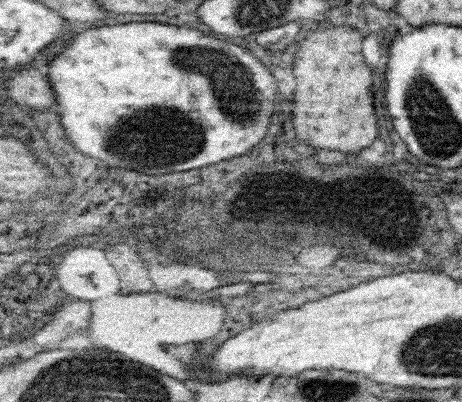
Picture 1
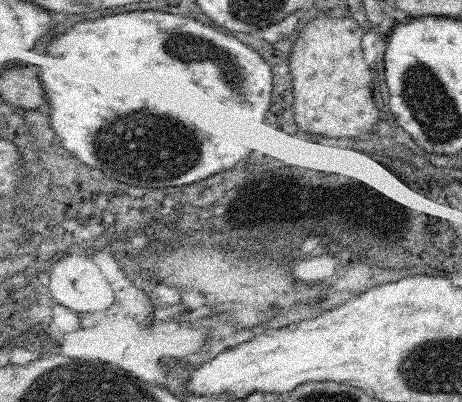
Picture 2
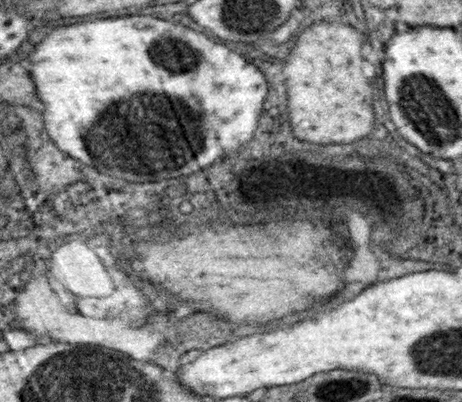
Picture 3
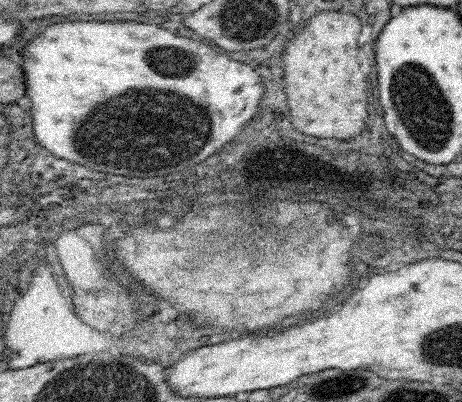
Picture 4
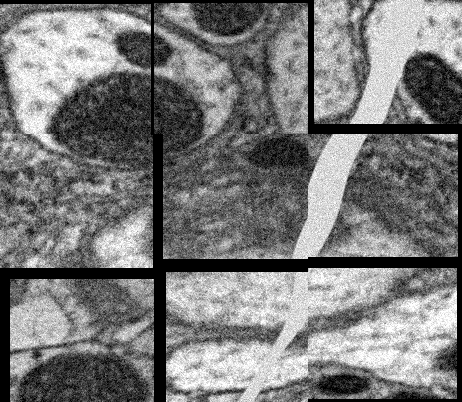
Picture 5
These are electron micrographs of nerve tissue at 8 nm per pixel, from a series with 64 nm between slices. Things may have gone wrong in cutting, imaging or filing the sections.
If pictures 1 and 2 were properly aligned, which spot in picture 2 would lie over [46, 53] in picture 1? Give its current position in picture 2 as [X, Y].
[47, 50]

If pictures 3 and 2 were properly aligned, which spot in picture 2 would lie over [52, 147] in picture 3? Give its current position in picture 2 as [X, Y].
[49, 145]

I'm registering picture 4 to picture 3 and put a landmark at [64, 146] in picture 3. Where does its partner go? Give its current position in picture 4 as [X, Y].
[59, 147]

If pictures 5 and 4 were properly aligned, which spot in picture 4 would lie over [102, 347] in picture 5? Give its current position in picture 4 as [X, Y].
[109, 356]

